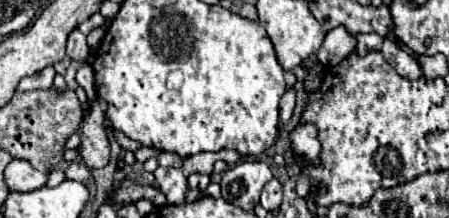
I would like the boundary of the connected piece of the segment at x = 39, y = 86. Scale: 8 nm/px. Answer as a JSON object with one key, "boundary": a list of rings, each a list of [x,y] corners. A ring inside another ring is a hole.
{"boundary":[[[48,66],[48,68],[44,68],[42,72],[38,72],[38,74],[34,74],[34,76],[22,78],[16,90],[18,90],[18,92],[26,92],[26,90],[48,90],[48,88],[52,88],[54,76],[56,76],[54,66]]]}

